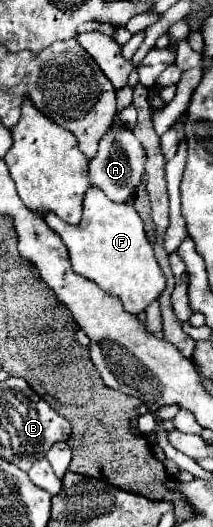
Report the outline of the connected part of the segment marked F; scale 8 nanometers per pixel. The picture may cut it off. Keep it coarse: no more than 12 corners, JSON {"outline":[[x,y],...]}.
{"outline":[[91,187],[83,219],[45,223],[73,271],[131,315],[163,293],[143,221]]}

